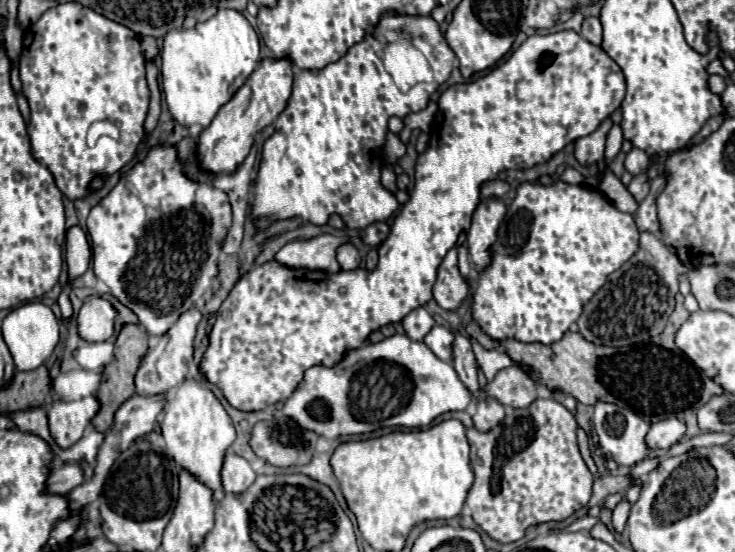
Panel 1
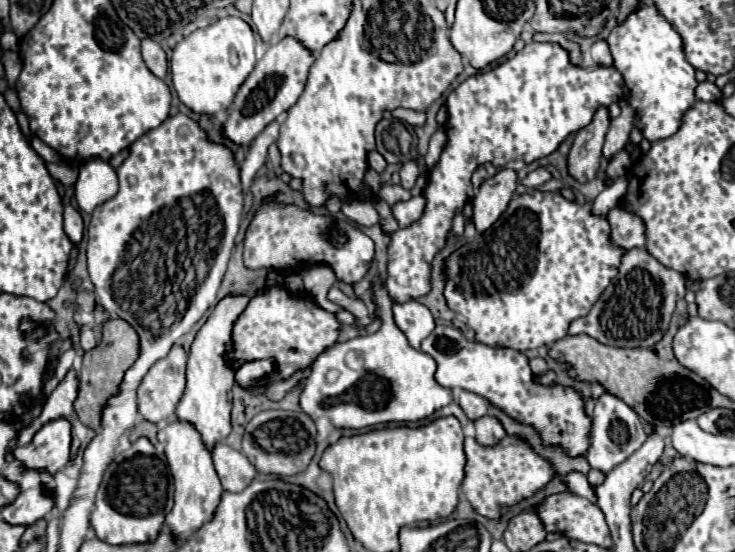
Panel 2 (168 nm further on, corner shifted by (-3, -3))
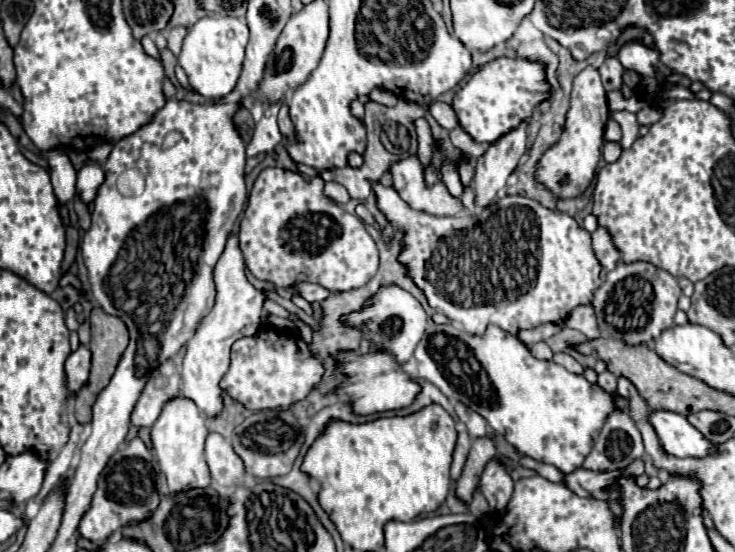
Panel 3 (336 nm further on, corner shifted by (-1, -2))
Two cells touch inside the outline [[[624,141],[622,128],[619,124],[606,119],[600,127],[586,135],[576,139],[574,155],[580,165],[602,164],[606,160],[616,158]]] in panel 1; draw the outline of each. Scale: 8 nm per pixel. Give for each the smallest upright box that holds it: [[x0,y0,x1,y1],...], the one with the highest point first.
[[574,119,614,167],[604,123,623,160]]

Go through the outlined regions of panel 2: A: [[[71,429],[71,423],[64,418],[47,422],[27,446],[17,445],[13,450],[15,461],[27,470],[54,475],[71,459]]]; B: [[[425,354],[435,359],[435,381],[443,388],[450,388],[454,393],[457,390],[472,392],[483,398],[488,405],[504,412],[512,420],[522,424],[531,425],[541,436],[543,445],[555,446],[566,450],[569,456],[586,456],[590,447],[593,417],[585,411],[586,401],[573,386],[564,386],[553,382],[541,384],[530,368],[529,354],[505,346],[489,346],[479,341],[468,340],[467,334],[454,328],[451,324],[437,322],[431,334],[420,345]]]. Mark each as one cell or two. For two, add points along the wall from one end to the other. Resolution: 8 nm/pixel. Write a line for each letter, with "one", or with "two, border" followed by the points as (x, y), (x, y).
A: one
B: one

